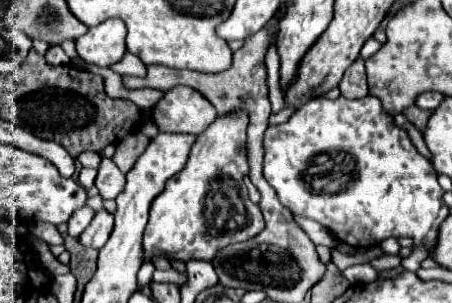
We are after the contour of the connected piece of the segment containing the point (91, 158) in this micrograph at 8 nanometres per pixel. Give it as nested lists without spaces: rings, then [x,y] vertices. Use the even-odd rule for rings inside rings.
[[[83,151],[77,161],[83,165],[83,167],[91,167],[91,169],[97,169],[99,163],[101,163],[101,155],[95,153],[95,151]]]

